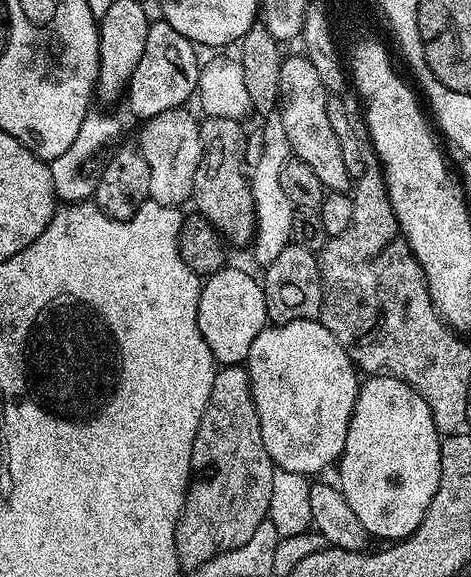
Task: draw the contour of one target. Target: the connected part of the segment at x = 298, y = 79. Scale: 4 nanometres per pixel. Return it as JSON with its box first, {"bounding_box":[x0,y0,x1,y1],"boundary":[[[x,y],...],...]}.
{"bounding_box":[280,53,352,192],"boundary":[[[305,53],[287,54],[280,69],[280,114],[284,133],[288,133],[293,158],[304,162],[320,179],[325,190],[349,192],[352,177],[344,166],[344,153],[340,153],[340,141],[336,141],[336,129],[328,121],[328,94],[316,65]]]}

